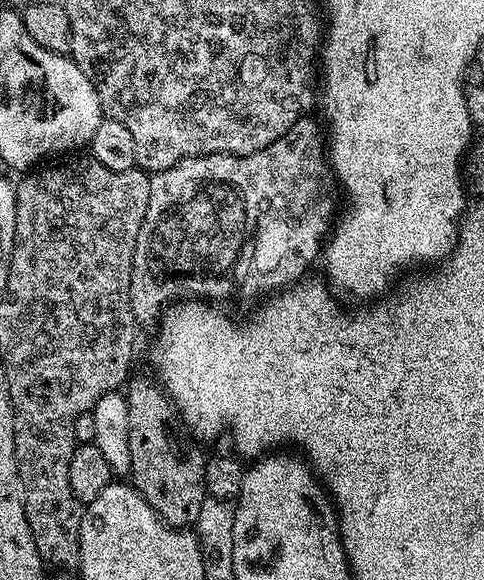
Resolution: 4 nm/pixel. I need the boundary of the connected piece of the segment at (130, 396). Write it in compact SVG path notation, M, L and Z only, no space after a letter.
M157 380L133 381L124 393L130 424L128 449L132 451L132 484L166 525L174 529L197 526L200 503L208 496L204 483L207 454L198 450L199 442L188 435L178 409Z

